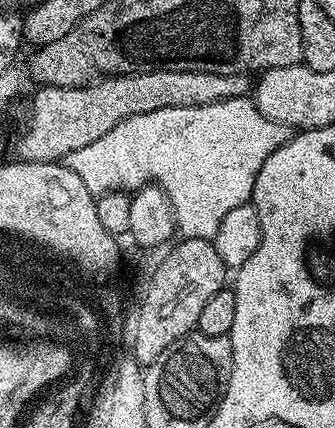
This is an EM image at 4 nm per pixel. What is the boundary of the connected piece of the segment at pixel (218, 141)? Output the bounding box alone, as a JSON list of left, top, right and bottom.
[66,96,288,240]

